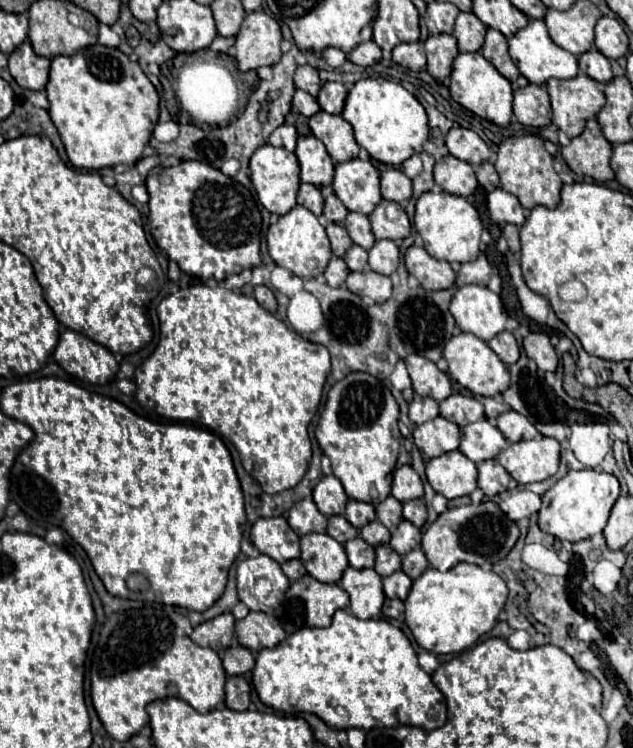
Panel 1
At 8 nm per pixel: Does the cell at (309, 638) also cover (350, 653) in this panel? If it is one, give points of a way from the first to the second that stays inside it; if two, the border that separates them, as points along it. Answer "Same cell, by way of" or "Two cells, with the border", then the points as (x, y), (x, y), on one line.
Same cell, by way of (318, 644), (336, 646)

